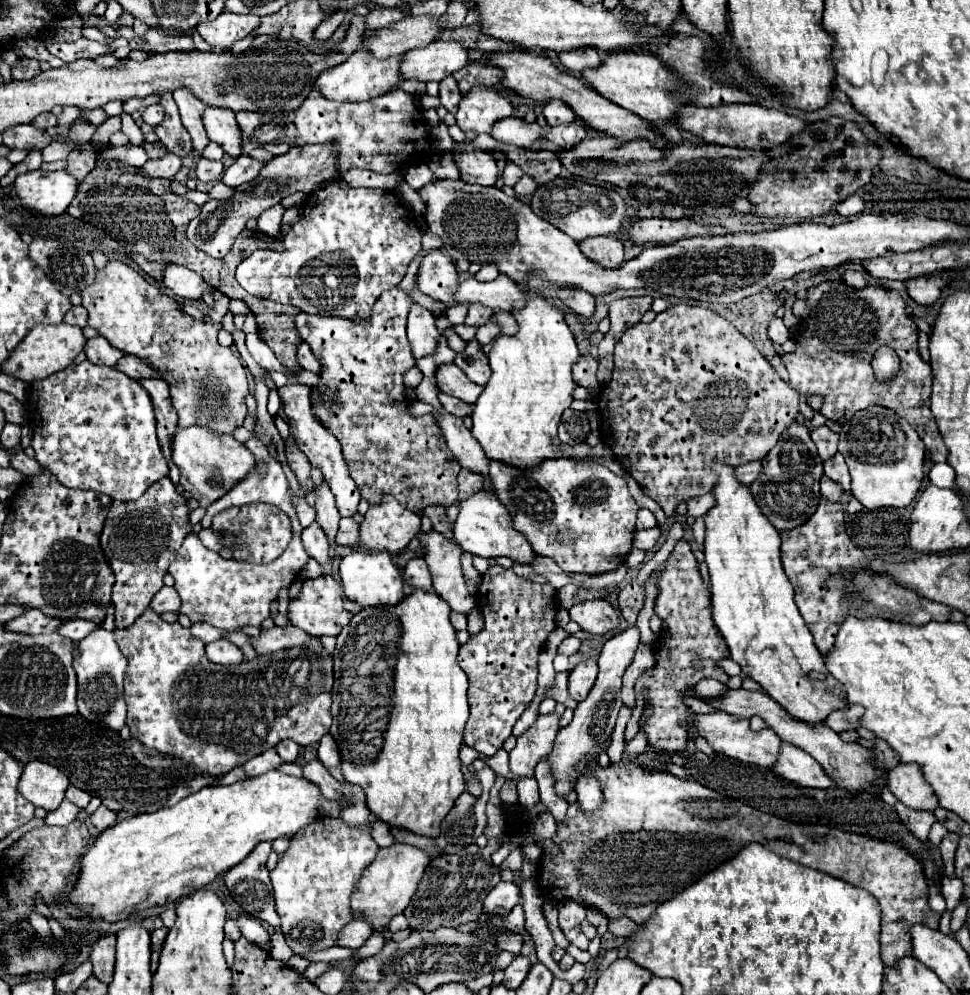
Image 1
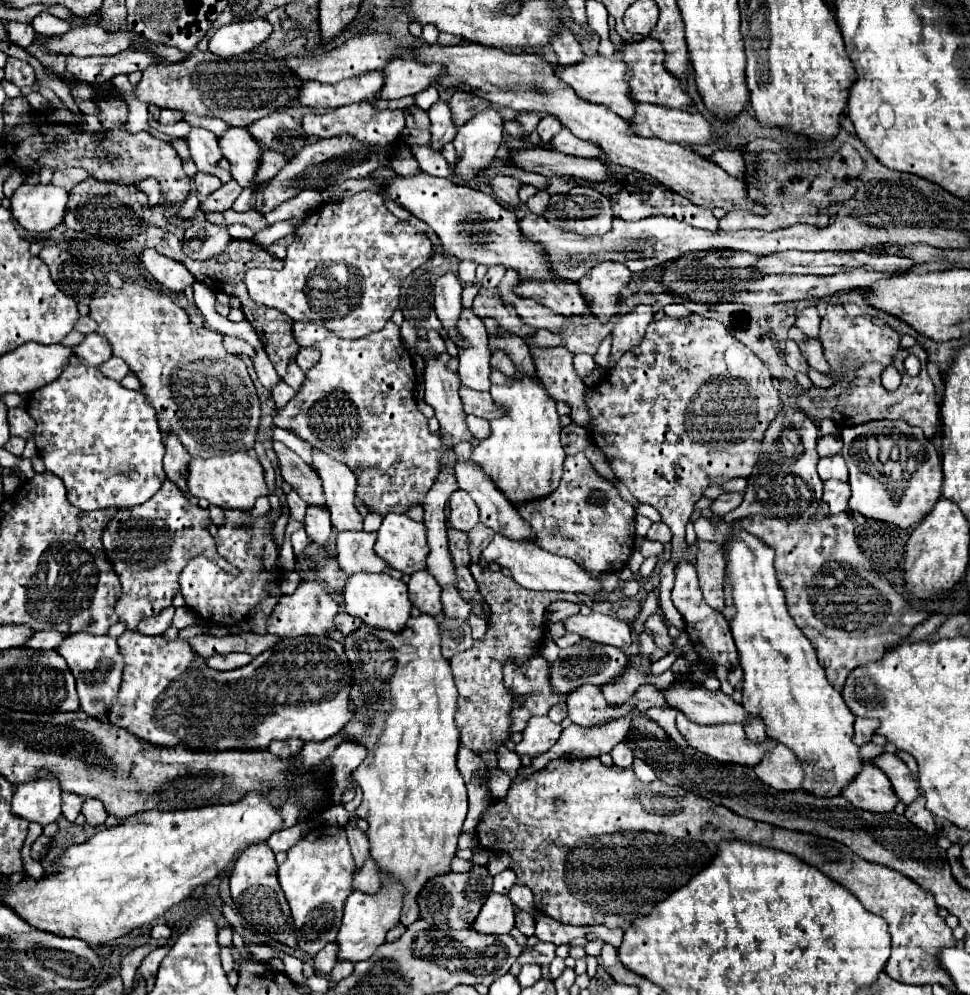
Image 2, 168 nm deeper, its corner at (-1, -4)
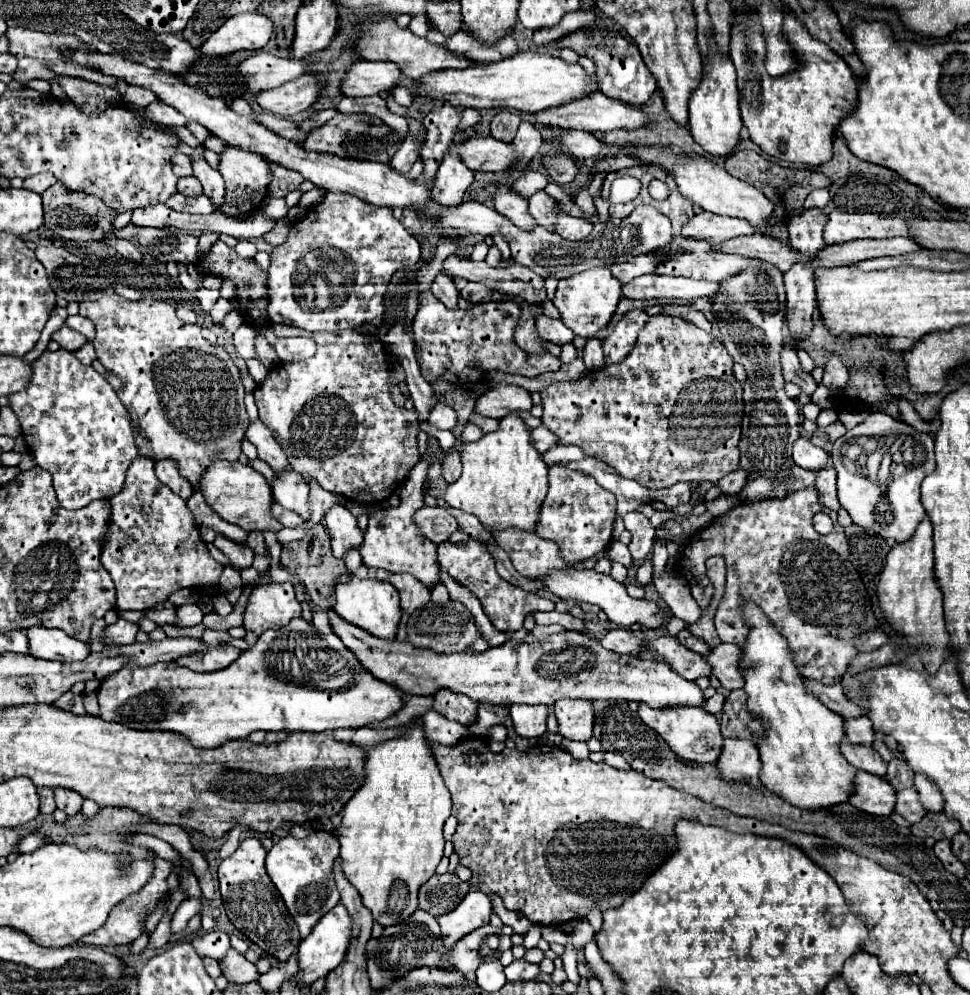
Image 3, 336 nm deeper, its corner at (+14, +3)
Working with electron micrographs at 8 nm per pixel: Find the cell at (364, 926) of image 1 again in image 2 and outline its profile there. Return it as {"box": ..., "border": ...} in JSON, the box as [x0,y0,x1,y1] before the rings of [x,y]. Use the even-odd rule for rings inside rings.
{"box":[314,942,338,976],"border":[[[332,942],[328,946],[324,946],[316,956],[314,956],[314,968],[318,974],[324,974],[328,976],[336,964],[336,952],[338,952],[338,946]]]}

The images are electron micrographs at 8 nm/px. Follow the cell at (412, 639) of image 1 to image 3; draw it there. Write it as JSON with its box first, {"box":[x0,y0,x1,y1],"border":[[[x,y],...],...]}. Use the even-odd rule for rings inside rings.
{"box":[337,717,451,927],"border":[[[421,717],[413,719],[401,737],[381,741],[367,749],[363,785],[343,807],[343,823],[337,829],[345,875],[361,893],[365,907],[371,909],[383,927],[403,923],[417,909],[419,887],[435,873],[443,857],[443,823],[451,815],[451,795],[441,779],[431,743],[421,729]]]}

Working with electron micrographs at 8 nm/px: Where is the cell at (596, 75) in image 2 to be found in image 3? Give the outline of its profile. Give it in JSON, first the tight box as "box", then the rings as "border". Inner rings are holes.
{"box":[415,51,597,113],"border":[[[527,51],[497,63],[483,63],[461,71],[437,71],[433,75],[425,75],[425,79],[419,81],[419,89],[415,91],[431,99],[449,101],[455,107],[513,107],[519,111],[537,113],[561,103],[583,99],[583,95],[597,91],[597,81],[589,81],[589,75],[579,63],[567,63],[561,57]]]}

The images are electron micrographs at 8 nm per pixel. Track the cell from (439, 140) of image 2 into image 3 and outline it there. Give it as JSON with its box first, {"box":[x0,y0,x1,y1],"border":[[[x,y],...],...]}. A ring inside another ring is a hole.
{"box":[389,129,425,173],"border":[[[423,129],[417,137],[409,135],[409,137],[401,143],[401,147],[399,147],[399,151],[393,155],[393,159],[389,161],[391,167],[395,167],[395,169],[401,171],[401,173],[407,173],[407,171],[411,169],[411,165],[417,161],[423,143],[425,143],[425,129]]]}

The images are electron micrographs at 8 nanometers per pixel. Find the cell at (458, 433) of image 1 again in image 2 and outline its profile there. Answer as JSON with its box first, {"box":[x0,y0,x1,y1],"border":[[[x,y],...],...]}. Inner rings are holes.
{"box":[456,462,534,542],"border":[[[458,462],[456,464],[456,478],[458,478],[458,486],[460,490],[466,490],[472,500],[476,502],[476,506],[480,508],[480,522],[486,524],[488,528],[492,528],[494,532],[498,534],[504,534],[506,538],[510,540],[528,540],[528,542],[534,542],[534,534],[532,534],[532,528],[520,518],[520,514],[516,512],[516,508],[512,508],[512,504],[506,502],[506,496],[492,484],[492,480],[474,464],[474,462]]]}

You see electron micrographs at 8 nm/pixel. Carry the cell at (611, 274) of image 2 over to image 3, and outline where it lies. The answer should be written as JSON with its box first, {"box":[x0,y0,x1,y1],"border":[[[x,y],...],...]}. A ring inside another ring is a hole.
{"box":[553,267,621,337],"border":[[[593,267],[569,279],[561,279],[557,285],[553,305],[559,309],[563,323],[575,335],[597,337],[597,331],[603,329],[609,323],[611,315],[615,313],[619,299],[621,299],[621,281],[611,275],[609,267]]]}

